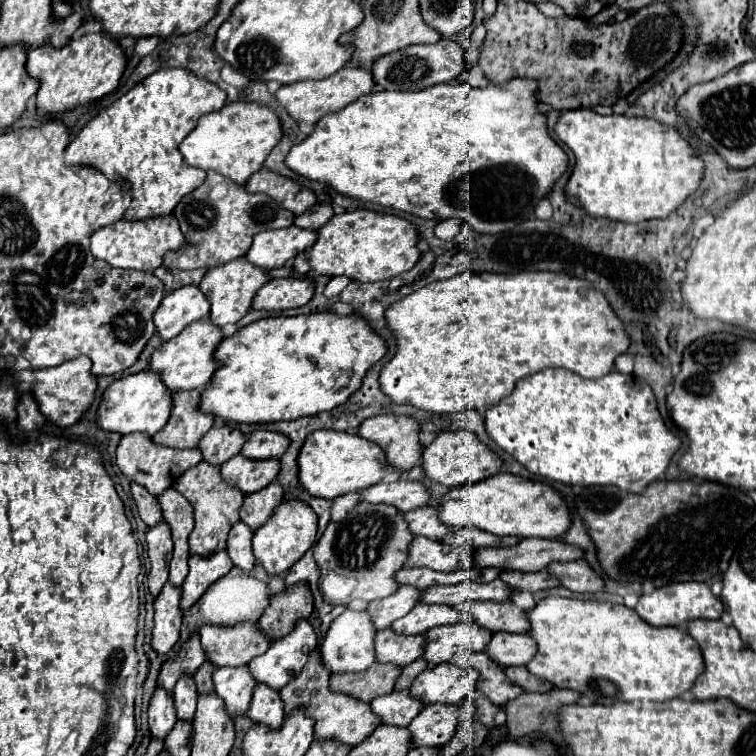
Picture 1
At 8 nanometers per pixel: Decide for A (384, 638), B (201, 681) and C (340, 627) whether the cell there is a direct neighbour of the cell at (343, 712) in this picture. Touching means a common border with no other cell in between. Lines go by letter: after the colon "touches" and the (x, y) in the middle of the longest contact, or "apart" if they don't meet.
A: apart
B: apart
C: touches (322, 662)

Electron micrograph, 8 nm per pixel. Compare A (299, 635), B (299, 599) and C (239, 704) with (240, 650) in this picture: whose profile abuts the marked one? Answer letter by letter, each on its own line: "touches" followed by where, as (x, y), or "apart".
A: touches (260, 654)
B: touches (262, 633)
C: touches (231, 666)

